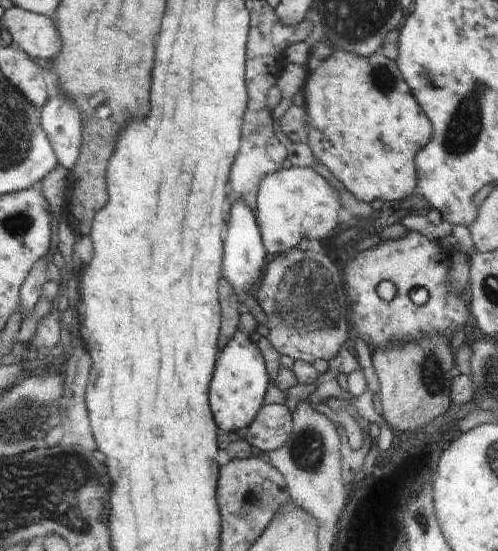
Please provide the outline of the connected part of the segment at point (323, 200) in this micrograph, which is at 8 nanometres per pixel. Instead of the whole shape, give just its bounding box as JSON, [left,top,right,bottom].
[255,165,341,256]

